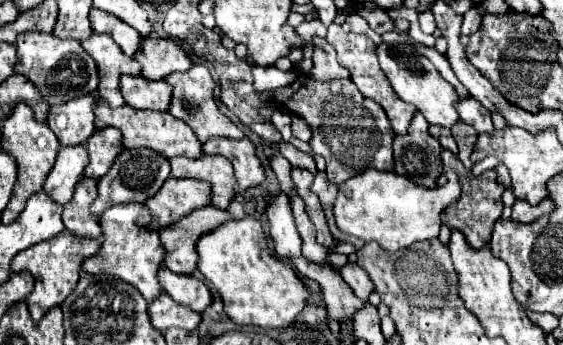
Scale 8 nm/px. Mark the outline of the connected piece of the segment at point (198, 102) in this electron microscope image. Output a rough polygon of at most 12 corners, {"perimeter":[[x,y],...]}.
{"perimeter":[[204,64],[166,78],[170,114],[200,142],[244,132],[224,116]]}

